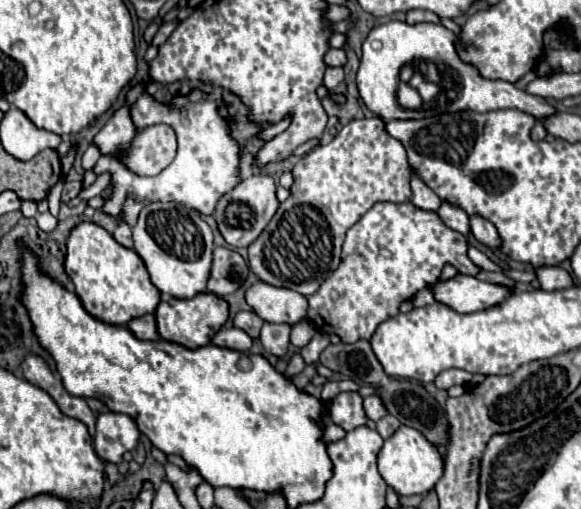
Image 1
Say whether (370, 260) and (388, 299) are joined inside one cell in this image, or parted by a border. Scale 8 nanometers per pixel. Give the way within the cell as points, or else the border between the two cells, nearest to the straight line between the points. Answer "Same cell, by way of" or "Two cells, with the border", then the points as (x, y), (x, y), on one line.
Same cell, by way of (387, 289)

